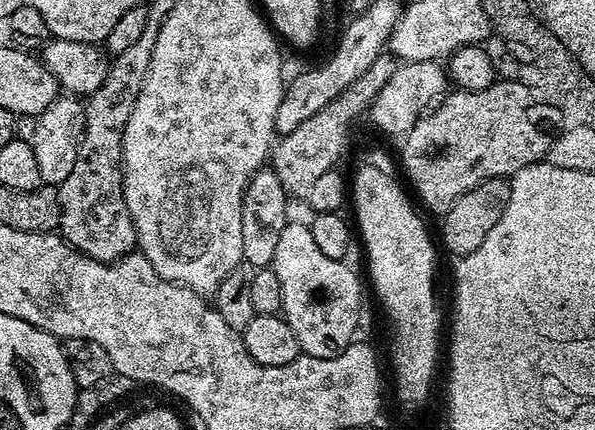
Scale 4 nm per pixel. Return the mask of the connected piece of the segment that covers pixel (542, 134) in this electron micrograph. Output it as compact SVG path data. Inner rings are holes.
M495 81L487 89L454 92L446 94L405 134L401 159L399 155L400 170L412 194L426 212L434 211L437 217L445 216L467 189L542 162L563 127L559 109L536 99L520 81Z

